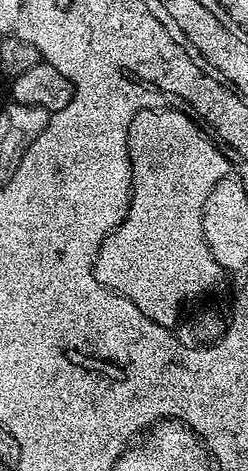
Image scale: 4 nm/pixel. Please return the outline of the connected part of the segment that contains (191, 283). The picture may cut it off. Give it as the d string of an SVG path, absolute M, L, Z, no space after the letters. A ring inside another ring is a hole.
M170 109L138 111L129 125L127 148L131 158L131 204L121 225L105 237L97 253L95 276L105 289L133 301L149 321L171 329L183 306L213 290L225 275L202 232L202 209L214 186L229 175L229 164L194 119Z

